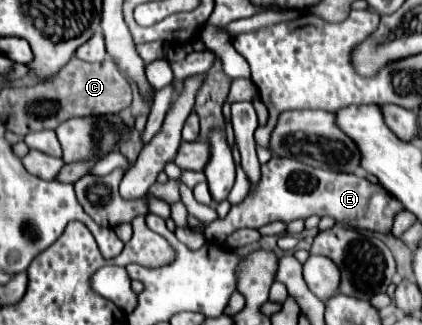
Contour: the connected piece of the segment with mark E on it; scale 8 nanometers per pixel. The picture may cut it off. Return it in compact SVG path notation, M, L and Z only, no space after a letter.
M271 157L265 165L261 165L261 181L257 191L249 195L241 205L231 207L225 219L217 219L205 227L205 239L209 243L225 243L225 239L237 229L251 227L259 229L273 221L295 221L307 219L311 215L317 217L333 217L337 223L345 223L355 229L367 229L377 233L391 233L393 219L399 211L403 211L403 203L397 201L391 193L387 193L381 185L373 185L365 177L357 177L353 173L333 173L325 169L317 169L305 165L295 159Z

